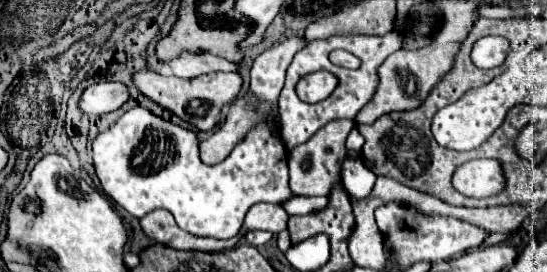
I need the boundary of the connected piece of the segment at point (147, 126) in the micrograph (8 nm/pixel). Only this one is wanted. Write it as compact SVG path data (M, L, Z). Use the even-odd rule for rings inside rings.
M293 34L255 58L249 90L259 102L257 112L263 116L247 132L243 142L233 148L229 158L219 164L209 166L201 162L199 136L195 130L181 128L141 106L125 112L119 122L99 132L93 140L93 162L103 190L137 218L143 218L155 208L167 208L173 212L181 230L213 238L233 238L253 204L269 202L281 206L293 198L289 188L287 148L281 142L277 98L285 82L285 66L297 50L305 46L307 40Z

